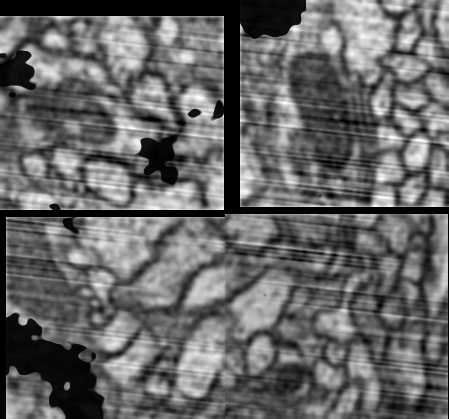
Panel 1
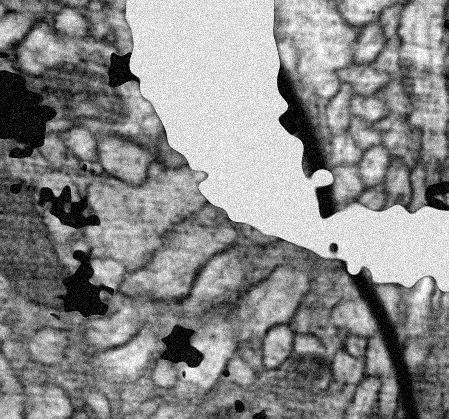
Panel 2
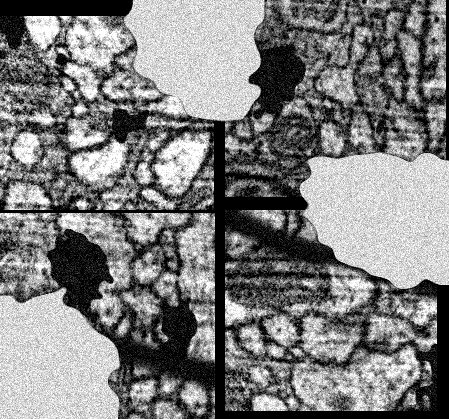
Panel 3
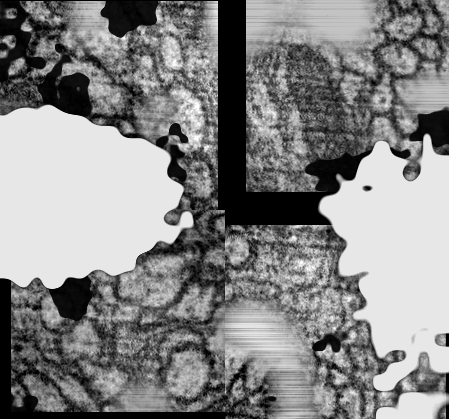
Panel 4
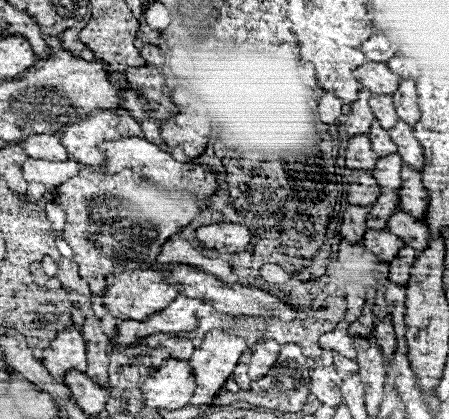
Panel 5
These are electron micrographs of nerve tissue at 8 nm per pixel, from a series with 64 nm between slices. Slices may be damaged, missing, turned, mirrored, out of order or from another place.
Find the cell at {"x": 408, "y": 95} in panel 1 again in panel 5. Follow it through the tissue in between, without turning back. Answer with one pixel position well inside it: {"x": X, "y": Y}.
{"x": 383, "y": 107}

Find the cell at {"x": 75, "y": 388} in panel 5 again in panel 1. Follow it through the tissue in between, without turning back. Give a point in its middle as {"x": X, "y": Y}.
{"x": 125, "y": 370}

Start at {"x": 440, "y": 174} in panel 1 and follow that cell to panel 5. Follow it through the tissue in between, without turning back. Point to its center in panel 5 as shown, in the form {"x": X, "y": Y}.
{"x": 413, "y": 199}

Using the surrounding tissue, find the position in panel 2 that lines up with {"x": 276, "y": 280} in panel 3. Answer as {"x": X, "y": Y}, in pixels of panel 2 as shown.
{"x": 71, "y": 97}

